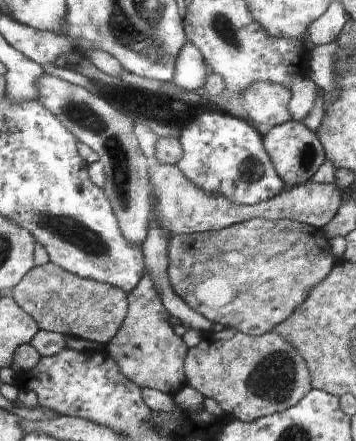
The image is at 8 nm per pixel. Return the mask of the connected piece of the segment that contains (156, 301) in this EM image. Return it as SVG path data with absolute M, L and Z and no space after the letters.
M149 272L143 275L139 284L128 294L128 309L125 320L117 334L106 344L106 353L115 360L131 382L139 388L155 389L171 398L187 385L184 362L188 347L173 328L175 322L165 310L159 292L153 286Z

